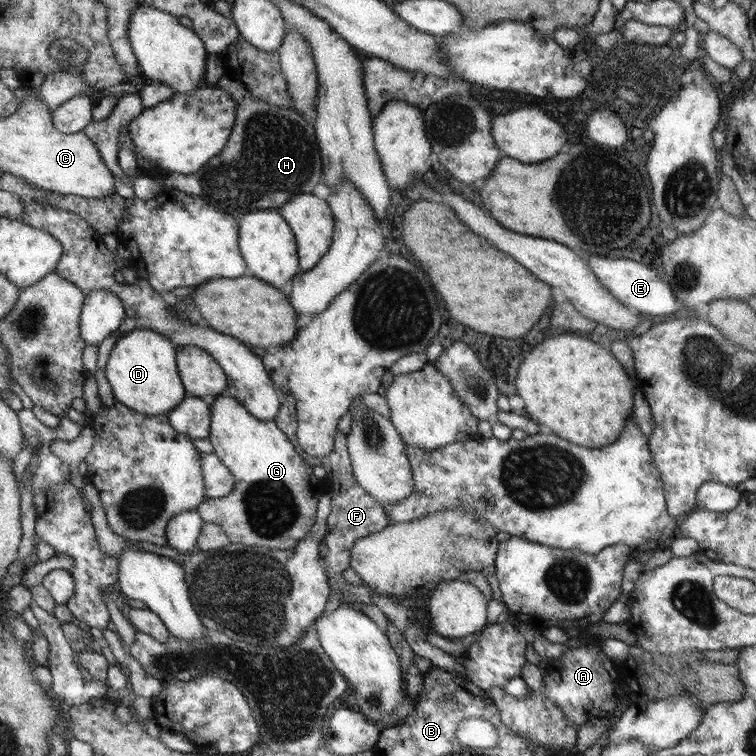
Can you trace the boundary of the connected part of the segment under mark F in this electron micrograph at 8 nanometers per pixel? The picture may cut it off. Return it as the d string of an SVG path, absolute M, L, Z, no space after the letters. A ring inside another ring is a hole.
M337 433L335 448L328 456L318 458L306 454L305 459L313 465L324 466L327 471L326 478L332 480L329 492L332 496L331 511L327 518L328 533L324 537L324 542L328 546L328 555L322 561L325 563L326 570L330 572L333 587L348 593L346 596L354 602L352 606L358 610L361 610L362 604L376 604L375 597L381 595L375 589L372 590L364 584L350 585L342 578L341 572L350 566L351 550L356 541L387 529L389 522L386 519L384 507L372 495L369 495L355 478L351 457L347 451L347 434Z

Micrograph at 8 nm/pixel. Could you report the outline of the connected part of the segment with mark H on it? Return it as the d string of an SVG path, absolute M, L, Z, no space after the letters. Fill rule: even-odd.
M228 74L222 75L216 85L226 90L234 97L235 102L238 102L235 126L231 130L226 148L222 153L212 157L194 176L169 173L163 179L163 183L176 190L182 190L186 194L192 195L197 192L212 206L218 206L236 218L255 210L279 209L296 195L320 192L324 175L321 154L318 154L319 149L316 150L316 138L314 138L312 124L308 124L297 110L272 106L254 98L243 82L232 79Z

